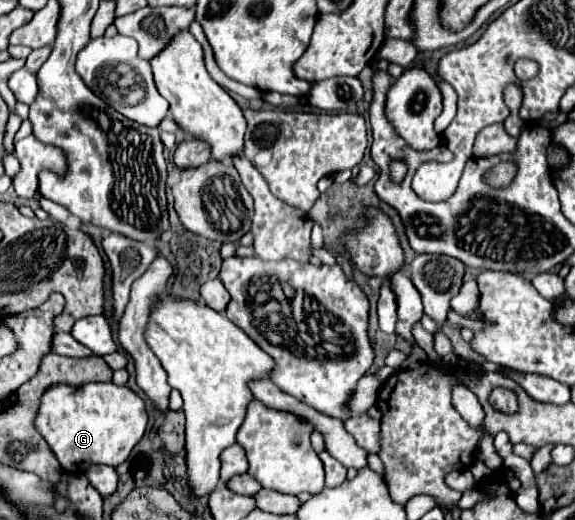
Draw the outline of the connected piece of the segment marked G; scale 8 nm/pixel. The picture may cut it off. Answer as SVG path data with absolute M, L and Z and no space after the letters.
M93 382L71 388L59 384L43 394L35 426L55 452L61 468L69 474L81 474L93 464L107 464L113 468L123 464L145 434L147 410L141 396L127 386Z

